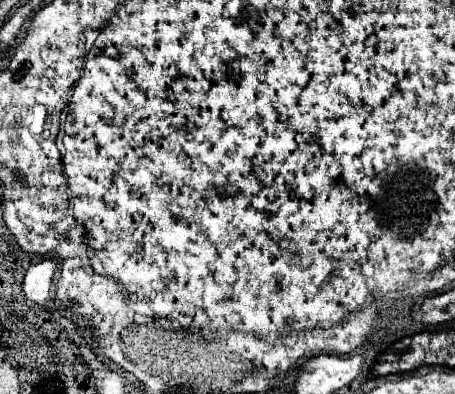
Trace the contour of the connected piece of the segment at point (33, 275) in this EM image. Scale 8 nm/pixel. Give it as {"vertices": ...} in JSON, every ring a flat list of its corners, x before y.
{"vertices":[[44,259,36,265,32,265,22,281,22,291,26,299,30,299,36,305,44,305,50,299,50,285,56,271,56,261]]}

